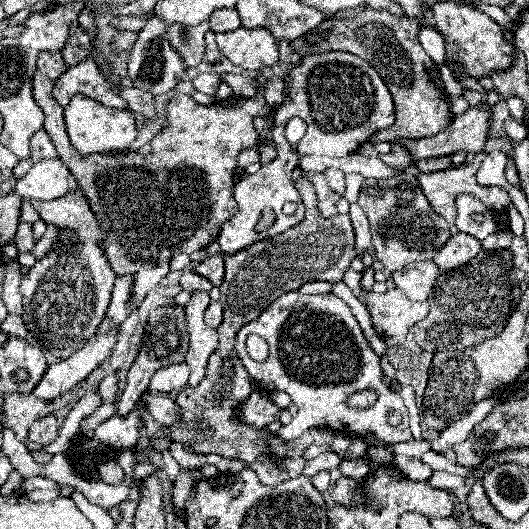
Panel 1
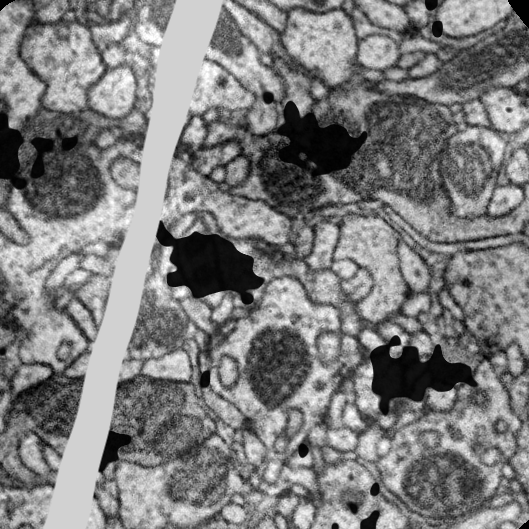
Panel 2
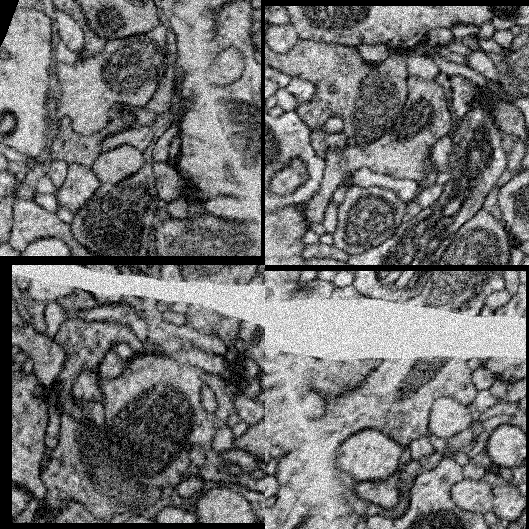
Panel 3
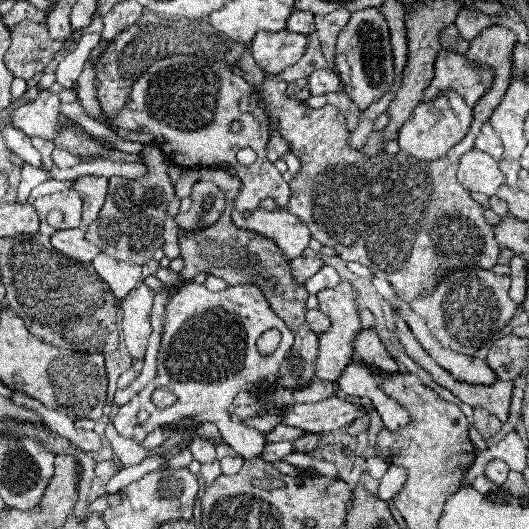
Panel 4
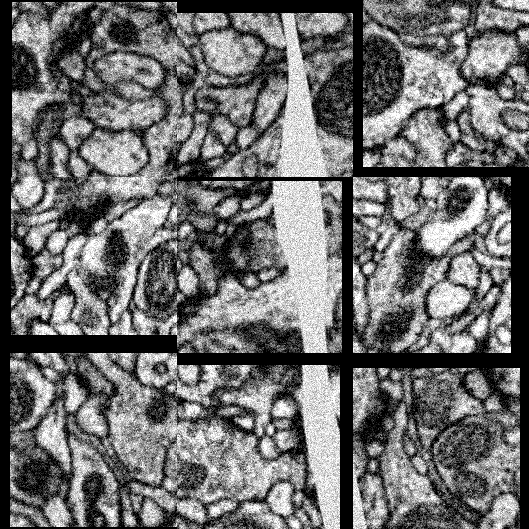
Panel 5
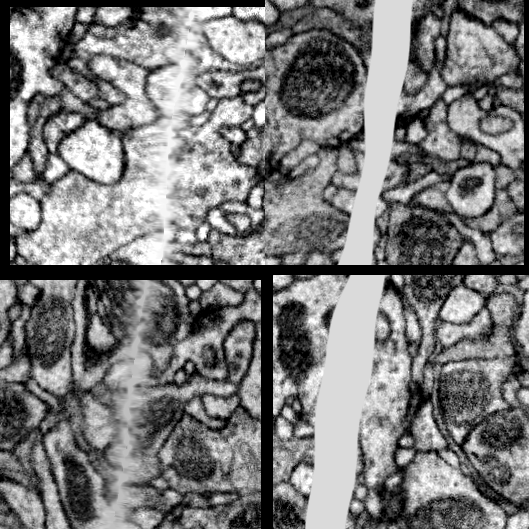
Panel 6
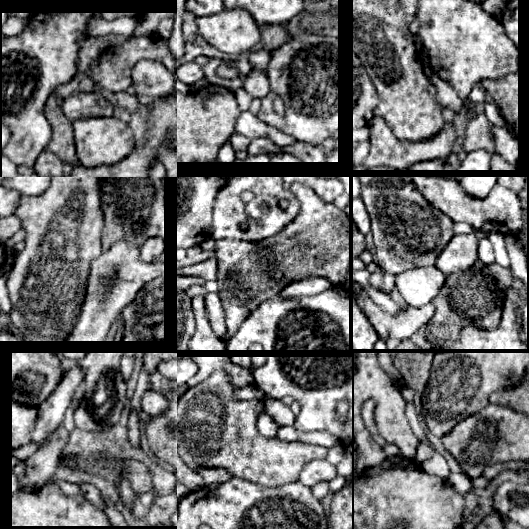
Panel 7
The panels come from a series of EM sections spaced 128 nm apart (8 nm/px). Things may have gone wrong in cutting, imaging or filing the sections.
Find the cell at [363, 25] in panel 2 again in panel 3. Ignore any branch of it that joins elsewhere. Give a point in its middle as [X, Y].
[418, 447]

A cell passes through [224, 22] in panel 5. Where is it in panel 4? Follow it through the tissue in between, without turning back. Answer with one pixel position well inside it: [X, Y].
[300, 22]

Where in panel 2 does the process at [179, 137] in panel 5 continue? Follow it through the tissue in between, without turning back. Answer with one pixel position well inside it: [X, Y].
[208, 87]

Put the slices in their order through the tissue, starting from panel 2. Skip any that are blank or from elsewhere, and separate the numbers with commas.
2, 4, 1, 7, 3, 6, 5

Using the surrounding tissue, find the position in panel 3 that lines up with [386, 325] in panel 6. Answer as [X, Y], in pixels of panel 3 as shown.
[195, 159]

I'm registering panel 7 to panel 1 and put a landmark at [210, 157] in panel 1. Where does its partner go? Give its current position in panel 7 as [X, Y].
[195, 142]

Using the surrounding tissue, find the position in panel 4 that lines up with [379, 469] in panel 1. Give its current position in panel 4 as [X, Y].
[149, 469]

